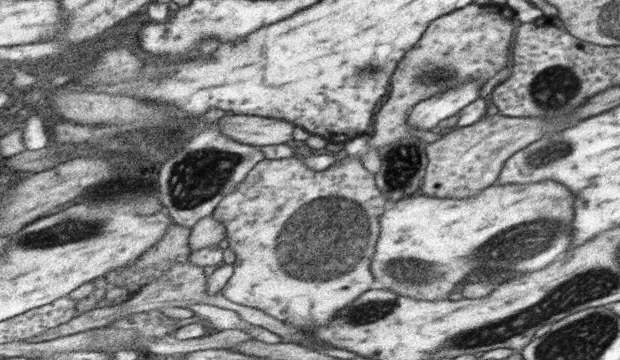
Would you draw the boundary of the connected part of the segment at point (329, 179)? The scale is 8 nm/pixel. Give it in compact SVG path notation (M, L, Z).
M358 156L341 157L341 160L336 161L324 171L314 171L311 167L308 167L308 162L304 158L266 158L240 183L234 193L224 198L224 201L220 203L214 213L216 219L223 221L227 225L227 239L231 245L230 248L237 254L237 260L234 263L235 275L222 293L236 303L260 309L294 328L322 327L322 325L332 323L332 319L336 319L336 315L345 310L348 304L351 304L356 298L368 291L372 291L373 288L379 287L372 274L372 259L376 257L376 247L379 246L380 225L382 225L376 217L380 217L388 209L390 203L392 203L392 199L381 191L376 174L368 171L368 168L364 166L363 161Z

